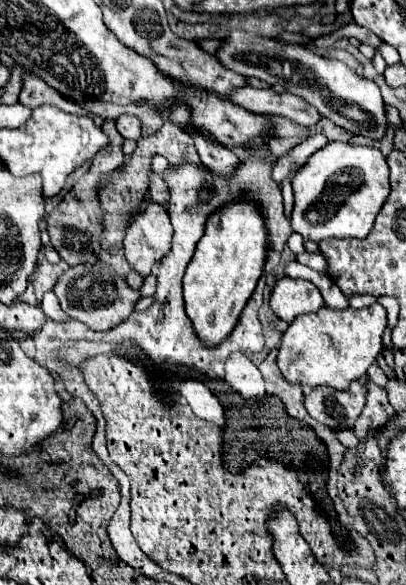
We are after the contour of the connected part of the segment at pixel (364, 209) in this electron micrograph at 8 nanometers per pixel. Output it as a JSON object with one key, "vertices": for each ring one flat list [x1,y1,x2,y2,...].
{"vertices":[[327,143,323,149,313,153,307,163,297,171,291,181,295,191,295,207,291,213,291,229,297,231,305,241,311,239,319,243,327,237,357,237,363,239,369,235,375,215,389,195,389,167,379,149,349,145,349,143]]}

